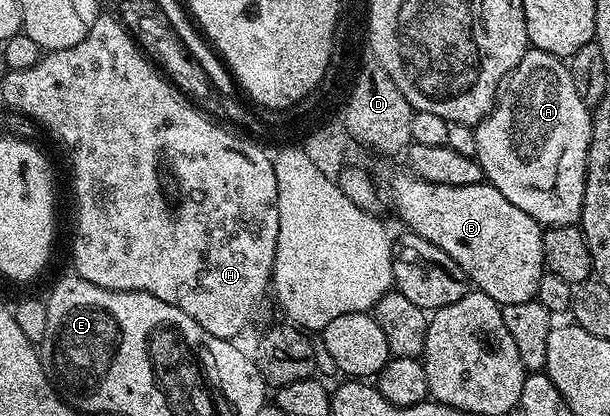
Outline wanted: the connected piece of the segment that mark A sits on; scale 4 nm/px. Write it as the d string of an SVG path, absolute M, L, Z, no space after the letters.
M530 47L509 74L493 110L475 127L475 160L485 172L485 181L494 185L507 203L515 203L519 211L527 211L538 225L577 225L585 202L592 138L593 115L590 106L579 99L579 91L575 91L568 64L547 51Z

